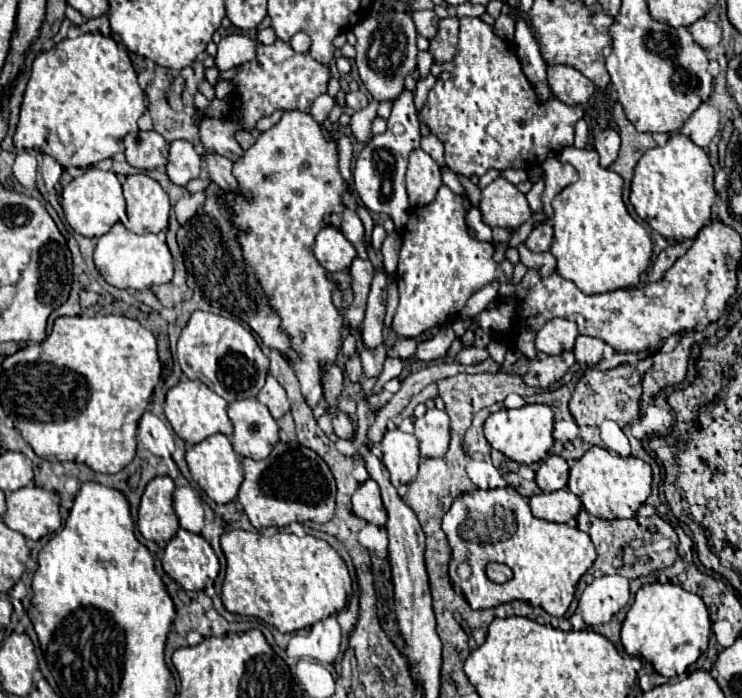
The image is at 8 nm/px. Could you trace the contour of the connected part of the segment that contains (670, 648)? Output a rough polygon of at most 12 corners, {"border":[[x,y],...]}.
{"border":[[644,583],[622,623],[628,655],[686,673],[712,623],[696,593]]}

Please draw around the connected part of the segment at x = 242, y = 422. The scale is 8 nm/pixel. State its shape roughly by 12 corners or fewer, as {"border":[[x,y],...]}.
{"border":[[258,399],[228,407],[234,451],[266,459],[278,443],[278,425]]}

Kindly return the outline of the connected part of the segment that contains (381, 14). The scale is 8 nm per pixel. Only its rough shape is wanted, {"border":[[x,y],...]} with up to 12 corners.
{"border":[[372,11],[352,29],[356,65],[378,103],[416,69],[408,13]]}

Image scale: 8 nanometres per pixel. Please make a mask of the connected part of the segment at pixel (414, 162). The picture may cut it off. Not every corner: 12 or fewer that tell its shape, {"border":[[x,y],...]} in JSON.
{"border":[[422,149],[410,153],[410,205],[432,203],[440,185],[438,163]]}

